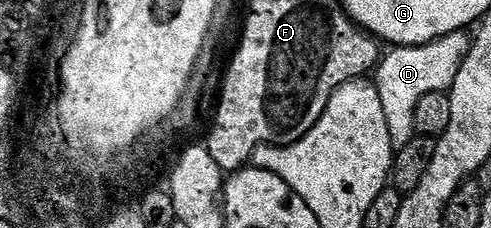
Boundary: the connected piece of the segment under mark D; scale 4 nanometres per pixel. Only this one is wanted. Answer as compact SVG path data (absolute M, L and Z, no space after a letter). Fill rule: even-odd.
M455 30L433 42L427 42L424 46L398 46L388 51L381 57L379 66L374 71L374 81L378 88L378 96L382 96L382 108L386 108L386 124L390 124L390 136L393 147L399 148L410 144L412 138L417 137L414 124L414 112L418 108L418 100L422 96L431 94L443 94L452 89L454 80L464 63L464 57L472 51L473 35L463 30Z

